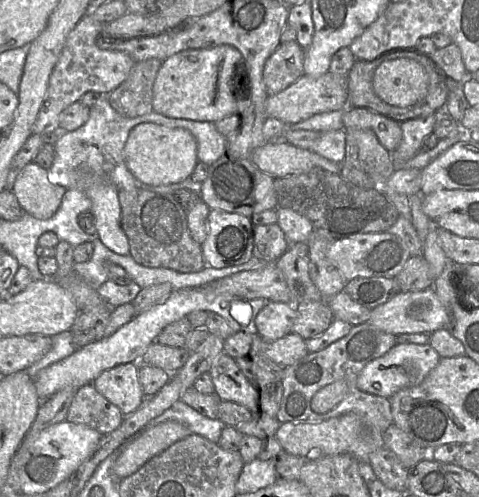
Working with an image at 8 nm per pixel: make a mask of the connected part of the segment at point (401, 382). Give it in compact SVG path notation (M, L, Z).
M397 343L387 353L369 362L358 374L356 385L363 392L390 399L398 391L420 384L441 357L429 343Z

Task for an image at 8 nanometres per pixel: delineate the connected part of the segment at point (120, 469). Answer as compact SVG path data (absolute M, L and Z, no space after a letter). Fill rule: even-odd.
M168 420L143 429L120 453L113 465L113 473L123 479L135 473L149 459L192 432L182 423Z

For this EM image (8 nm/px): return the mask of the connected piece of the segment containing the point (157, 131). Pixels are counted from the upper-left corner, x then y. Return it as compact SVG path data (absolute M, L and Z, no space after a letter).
M141 123L131 129L124 147L127 168L148 185L168 185L189 178L198 162L197 141L184 128L168 128L155 123Z

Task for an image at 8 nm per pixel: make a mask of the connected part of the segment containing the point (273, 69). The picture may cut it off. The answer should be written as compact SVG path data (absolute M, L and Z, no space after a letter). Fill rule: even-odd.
M281 43L266 60L263 80L268 96L276 95L304 75L305 51L297 43Z

